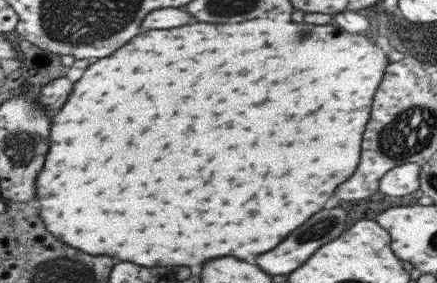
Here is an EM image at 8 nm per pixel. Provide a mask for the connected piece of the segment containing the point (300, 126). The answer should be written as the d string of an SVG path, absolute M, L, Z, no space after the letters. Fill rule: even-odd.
M250 19L242 23L192 23L176 29L150 29L132 37L110 57L88 65L84 75L74 83L60 113L54 115L54 145L50 145L42 177L35 180L35 199L41 203L42 225L55 238L84 253L112 255L142 267L200 265L204 259L224 255L252 259L272 249L310 215L320 211L334 189L354 173L372 95L389 64L382 47L376 47L360 33L346 33L334 25Z

